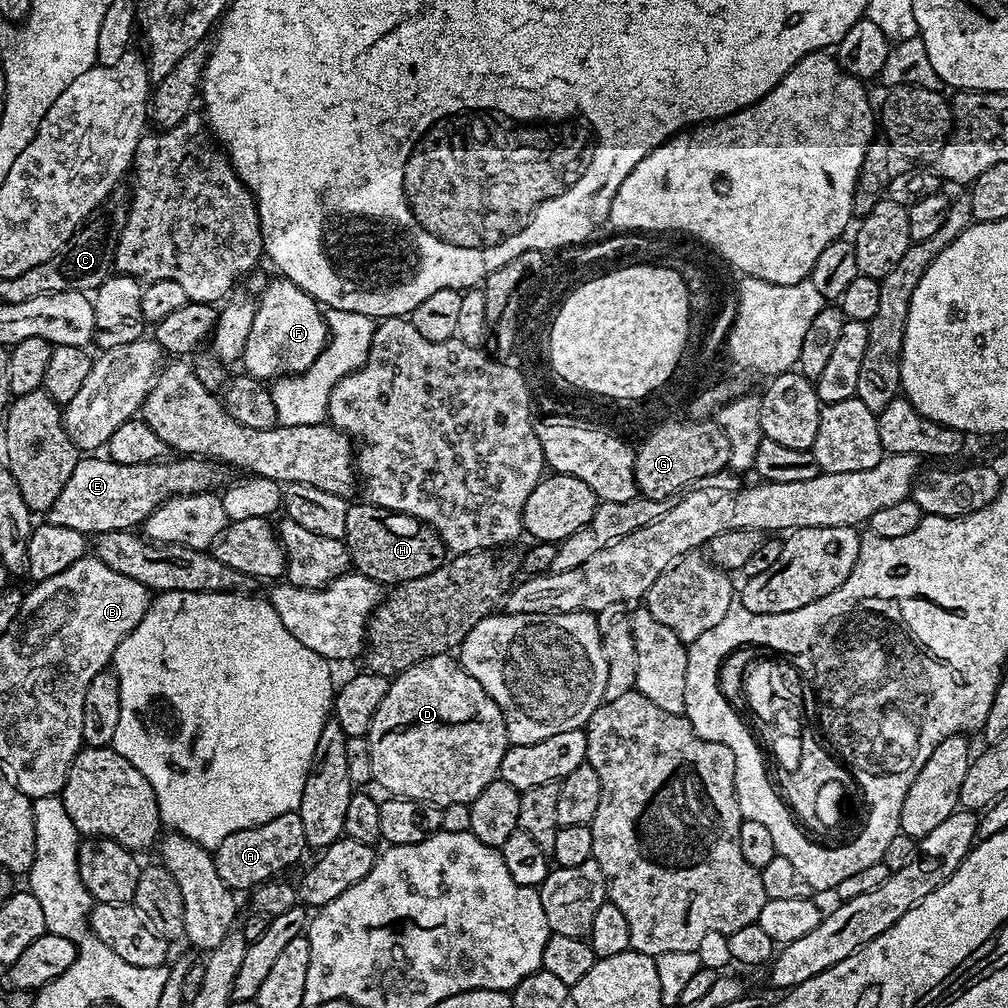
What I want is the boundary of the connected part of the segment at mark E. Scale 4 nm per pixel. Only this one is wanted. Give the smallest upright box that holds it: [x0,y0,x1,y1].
[46,455,217,534]

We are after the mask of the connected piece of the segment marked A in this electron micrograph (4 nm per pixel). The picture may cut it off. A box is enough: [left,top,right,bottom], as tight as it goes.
[214,811,307,890]

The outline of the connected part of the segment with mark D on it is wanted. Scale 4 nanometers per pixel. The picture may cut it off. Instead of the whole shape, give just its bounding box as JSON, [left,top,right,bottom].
[367,654,510,806]

